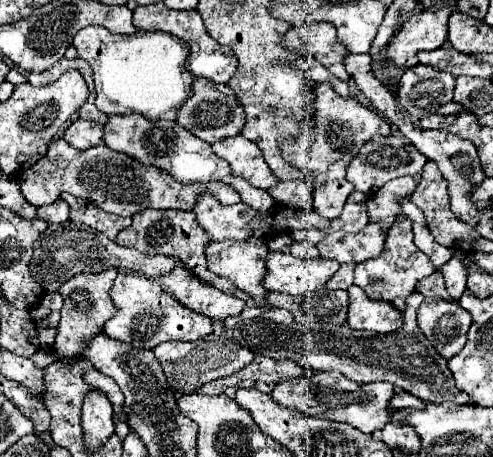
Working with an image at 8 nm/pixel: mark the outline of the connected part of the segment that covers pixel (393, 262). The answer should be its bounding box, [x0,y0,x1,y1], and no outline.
[355,220,437,312]

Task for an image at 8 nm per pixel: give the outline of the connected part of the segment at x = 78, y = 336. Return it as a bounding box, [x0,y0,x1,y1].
[53,268,117,358]

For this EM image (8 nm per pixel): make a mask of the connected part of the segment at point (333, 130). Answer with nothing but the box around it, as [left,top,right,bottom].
[281,82,391,218]

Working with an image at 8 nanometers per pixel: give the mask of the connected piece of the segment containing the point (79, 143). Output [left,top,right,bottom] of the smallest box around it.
[63,118,103,150]

